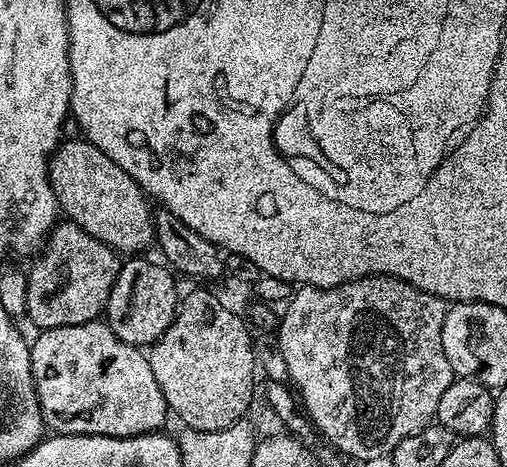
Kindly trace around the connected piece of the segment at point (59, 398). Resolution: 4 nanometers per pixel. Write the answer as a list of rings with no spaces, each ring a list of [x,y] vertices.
[[[93,321],[41,330],[37,340],[30,344],[30,361],[40,411],[53,432],[129,439],[159,432],[163,428],[160,426],[170,419],[168,402],[162,397],[162,389],[158,389],[158,381],[154,381],[154,369],[150,369],[147,354],[137,344],[119,339],[107,322]]]

